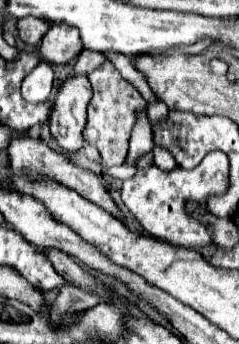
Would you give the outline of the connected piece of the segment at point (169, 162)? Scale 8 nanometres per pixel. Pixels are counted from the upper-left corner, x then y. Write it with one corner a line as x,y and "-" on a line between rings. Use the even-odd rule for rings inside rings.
160,145
154,147
154,163
162,169
174,169
176,167
174,155
166,147
160,147

